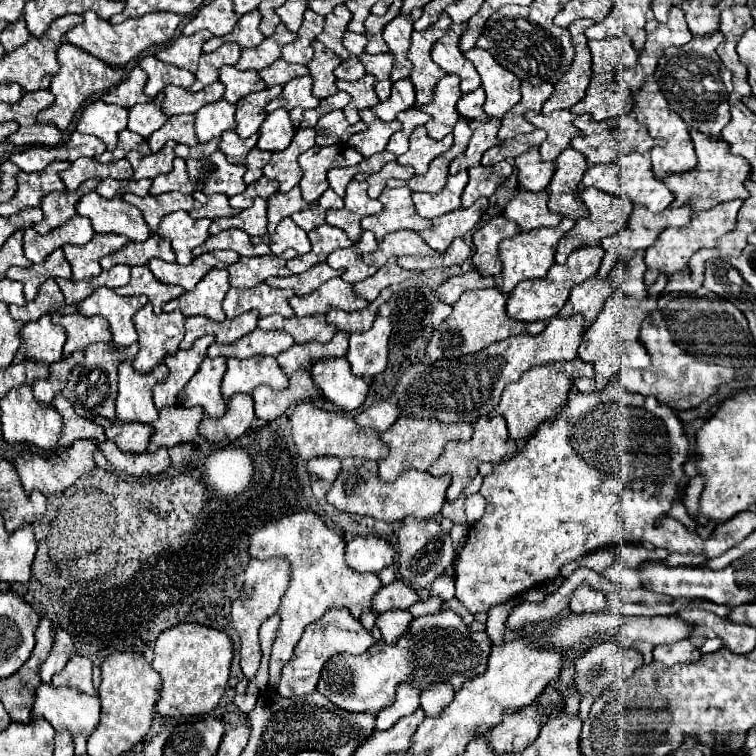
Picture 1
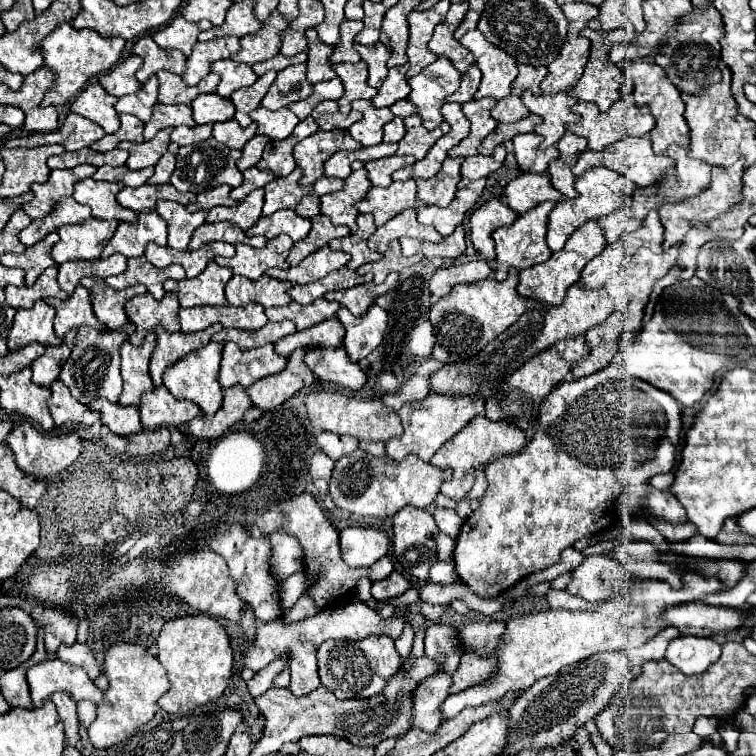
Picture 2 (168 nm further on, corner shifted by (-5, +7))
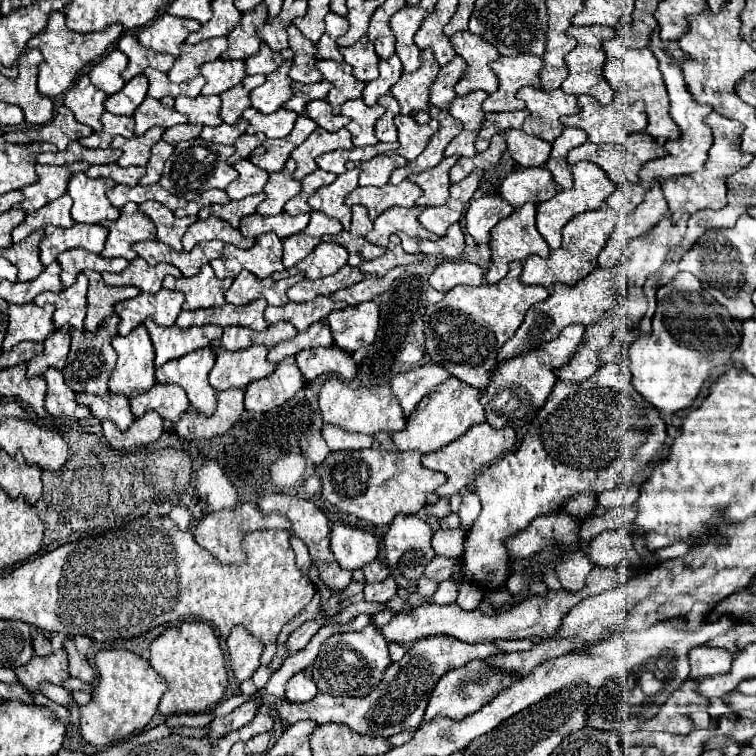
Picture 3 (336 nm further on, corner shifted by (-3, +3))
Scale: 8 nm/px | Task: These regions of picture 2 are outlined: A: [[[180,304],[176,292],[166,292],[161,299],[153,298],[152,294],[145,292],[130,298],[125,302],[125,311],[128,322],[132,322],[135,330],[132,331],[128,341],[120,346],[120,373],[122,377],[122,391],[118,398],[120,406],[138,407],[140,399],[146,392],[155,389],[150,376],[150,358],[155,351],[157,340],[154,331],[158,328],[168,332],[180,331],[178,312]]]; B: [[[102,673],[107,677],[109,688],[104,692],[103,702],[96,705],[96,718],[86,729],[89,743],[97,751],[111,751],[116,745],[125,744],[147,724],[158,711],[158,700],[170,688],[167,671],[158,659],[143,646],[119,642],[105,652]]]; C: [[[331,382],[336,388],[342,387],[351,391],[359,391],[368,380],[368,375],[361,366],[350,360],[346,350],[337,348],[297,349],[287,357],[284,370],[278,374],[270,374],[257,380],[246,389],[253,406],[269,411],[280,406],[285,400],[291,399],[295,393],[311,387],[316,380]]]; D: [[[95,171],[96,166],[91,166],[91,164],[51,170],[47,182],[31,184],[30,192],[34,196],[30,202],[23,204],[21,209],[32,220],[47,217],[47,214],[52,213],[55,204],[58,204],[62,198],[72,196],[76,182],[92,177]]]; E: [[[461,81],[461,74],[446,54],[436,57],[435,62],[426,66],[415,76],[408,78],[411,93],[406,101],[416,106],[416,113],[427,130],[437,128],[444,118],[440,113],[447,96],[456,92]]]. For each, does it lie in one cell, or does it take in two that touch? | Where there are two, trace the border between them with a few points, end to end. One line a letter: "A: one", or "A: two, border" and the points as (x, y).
A: two, border (153, 332), (150, 331), (138, 345), (133, 345), (127, 341)
B: one
C: two, border (306, 349), (303, 357), (304, 364), (317, 379)
D: one
E: one

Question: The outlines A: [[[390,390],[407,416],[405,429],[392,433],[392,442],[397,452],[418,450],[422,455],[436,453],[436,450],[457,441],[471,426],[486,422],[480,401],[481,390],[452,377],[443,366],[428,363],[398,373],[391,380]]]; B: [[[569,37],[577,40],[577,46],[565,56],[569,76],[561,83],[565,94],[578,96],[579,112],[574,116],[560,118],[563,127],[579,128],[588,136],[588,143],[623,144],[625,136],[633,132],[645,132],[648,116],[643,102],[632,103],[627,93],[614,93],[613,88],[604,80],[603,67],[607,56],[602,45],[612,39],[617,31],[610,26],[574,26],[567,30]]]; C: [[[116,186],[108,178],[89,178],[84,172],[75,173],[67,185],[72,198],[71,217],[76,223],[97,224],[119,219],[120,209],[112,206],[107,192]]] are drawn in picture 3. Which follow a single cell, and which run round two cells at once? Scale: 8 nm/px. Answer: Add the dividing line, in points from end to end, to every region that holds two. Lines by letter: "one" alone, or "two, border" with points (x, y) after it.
A: two, border (451, 377), (438, 383), (430, 390), (407, 416)
B: two, border (614, 93), (612, 99), (606, 105), (602, 105), (591, 95), (581, 94), (578, 96)
C: one

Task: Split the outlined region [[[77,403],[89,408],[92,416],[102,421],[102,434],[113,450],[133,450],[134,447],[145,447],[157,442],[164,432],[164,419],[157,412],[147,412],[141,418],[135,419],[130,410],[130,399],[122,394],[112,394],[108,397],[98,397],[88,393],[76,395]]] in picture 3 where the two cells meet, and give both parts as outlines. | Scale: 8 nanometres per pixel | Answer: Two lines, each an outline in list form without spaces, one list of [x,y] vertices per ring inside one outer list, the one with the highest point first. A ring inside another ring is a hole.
[[[88,393],[76,395],[77,403],[89,408],[92,416],[99,421],[109,420],[117,429],[127,431],[136,420],[130,410],[130,399],[122,394],[112,394],[108,397],[98,397]]]
[[[150,411],[137,418],[127,431],[117,429],[109,420],[102,421],[102,434],[113,450],[133,450],[157,442],[164,432],[163,422],[157,412]]]

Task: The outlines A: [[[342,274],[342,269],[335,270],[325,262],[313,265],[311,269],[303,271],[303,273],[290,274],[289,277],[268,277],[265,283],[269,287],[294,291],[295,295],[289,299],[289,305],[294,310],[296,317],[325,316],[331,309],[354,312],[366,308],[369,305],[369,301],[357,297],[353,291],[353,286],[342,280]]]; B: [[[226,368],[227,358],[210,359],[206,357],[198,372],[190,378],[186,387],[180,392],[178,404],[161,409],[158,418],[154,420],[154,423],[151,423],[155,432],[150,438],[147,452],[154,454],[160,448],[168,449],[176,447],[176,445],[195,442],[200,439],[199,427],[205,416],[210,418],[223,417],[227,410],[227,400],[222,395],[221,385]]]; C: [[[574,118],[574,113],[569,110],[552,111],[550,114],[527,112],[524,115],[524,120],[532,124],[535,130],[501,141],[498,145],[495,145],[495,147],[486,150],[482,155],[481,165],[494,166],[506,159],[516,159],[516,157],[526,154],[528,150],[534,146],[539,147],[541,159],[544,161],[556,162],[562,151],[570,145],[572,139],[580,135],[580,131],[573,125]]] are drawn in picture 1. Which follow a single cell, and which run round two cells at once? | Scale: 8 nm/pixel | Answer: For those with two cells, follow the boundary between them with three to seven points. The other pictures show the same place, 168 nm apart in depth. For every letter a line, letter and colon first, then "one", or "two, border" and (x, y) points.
A: two, border (340, 278), (329, 279), (314, 292), (301, 296), (295, 295)
B: two, border (178, 404), (185, 406), (199, 405), (205, 415)
C: two, border (535, 128), (541, 128), (546, 133), (546, 137), (539, 145), (539, 148)

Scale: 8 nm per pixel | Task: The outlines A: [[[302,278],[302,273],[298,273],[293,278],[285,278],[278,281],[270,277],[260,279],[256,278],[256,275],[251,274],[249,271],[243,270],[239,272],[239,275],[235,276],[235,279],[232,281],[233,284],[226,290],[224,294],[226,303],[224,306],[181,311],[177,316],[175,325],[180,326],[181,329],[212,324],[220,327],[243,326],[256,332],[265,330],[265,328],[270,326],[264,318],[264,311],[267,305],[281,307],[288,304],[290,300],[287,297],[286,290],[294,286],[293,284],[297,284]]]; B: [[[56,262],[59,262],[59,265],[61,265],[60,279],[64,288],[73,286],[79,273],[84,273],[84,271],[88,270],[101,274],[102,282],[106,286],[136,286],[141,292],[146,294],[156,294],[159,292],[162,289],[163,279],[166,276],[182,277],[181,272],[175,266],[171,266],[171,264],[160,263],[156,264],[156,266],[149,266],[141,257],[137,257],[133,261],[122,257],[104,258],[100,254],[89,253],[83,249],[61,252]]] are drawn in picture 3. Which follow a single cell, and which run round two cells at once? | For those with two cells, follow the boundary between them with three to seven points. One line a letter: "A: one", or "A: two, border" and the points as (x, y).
A: two, border (226, 303), (240, 305), (261, 297), (267, 304)
B: two, border (130, 261), (123, 269), (116, 273), (100, 273)

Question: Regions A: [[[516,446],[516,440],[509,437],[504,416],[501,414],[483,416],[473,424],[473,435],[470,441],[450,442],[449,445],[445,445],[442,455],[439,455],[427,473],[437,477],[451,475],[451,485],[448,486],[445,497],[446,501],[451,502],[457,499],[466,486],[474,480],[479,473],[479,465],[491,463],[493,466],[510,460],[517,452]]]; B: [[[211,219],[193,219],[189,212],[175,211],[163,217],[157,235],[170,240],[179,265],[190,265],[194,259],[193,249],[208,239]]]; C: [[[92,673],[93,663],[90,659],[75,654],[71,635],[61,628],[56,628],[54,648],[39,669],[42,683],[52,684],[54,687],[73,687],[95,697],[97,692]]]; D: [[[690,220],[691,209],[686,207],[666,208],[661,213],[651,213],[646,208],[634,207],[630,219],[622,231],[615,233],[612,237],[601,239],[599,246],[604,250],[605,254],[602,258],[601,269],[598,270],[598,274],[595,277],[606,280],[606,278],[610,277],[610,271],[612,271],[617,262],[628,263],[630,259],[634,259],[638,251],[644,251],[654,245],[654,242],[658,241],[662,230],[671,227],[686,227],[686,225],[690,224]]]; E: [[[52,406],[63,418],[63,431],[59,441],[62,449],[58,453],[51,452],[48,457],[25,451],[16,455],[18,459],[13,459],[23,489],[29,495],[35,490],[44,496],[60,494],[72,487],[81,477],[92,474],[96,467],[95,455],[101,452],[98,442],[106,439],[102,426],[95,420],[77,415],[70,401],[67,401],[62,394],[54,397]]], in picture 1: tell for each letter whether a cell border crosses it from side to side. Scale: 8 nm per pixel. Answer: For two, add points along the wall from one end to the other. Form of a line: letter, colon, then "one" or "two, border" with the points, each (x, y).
A: one
B: one
C: two, border (75, 654), (50, 679), (51, 683)
D: one
E: two, border (97, 442), (90, 438), (82, 438), (62, 448)

